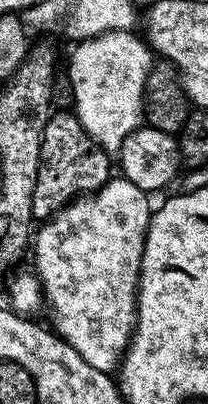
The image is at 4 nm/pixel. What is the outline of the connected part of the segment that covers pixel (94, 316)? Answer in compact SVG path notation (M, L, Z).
M117 175L106 181L96 193L82 195L54 213L40 226L41 230L36 230L31 245L32 252L37 252L35 271L41 279L43 301L53 312L52 328L57 336L75 347L91 367L107 374L112 374L120 366L137 324L137 284L141 281L150 216L147 194L135 187L135 183Z

